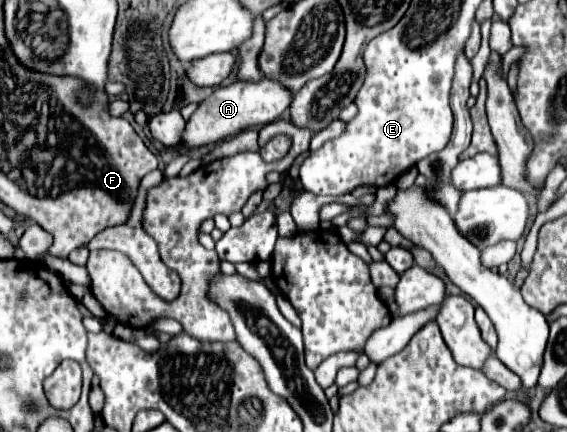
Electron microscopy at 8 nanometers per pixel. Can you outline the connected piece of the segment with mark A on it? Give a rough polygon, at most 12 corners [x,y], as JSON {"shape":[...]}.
{"shape":[[262,77],[218,87],[174,147],[216,145],[276,121],[290,91]]}

